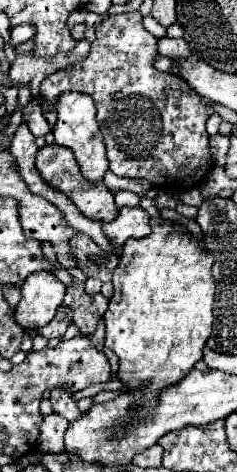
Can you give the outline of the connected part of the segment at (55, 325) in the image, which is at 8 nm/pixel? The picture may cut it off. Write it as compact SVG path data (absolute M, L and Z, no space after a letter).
M62 304L62 306L58 308L56 316L50 320L50 324L46 324L44 328L40 328L40 330L38 330L38 334L40 334L40 336L44 336L46 340L60 338L60 336L66 332L66 328L70 326L70 322L72 322L72 310L70 310L70 308L66 308L66 306Z

